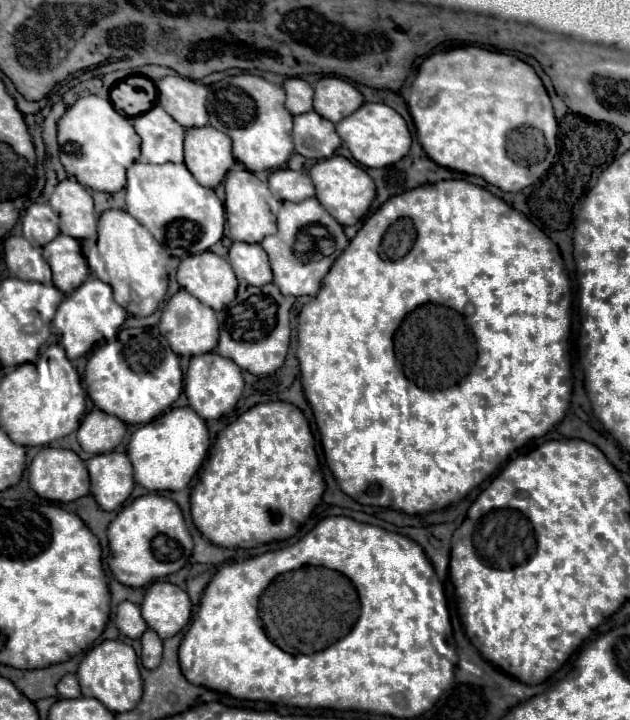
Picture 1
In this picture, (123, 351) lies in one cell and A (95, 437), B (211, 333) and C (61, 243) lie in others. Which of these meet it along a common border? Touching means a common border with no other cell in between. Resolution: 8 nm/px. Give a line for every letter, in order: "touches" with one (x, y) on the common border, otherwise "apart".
A: touches (111, 414)
B: touches (167, 341)
C: apart

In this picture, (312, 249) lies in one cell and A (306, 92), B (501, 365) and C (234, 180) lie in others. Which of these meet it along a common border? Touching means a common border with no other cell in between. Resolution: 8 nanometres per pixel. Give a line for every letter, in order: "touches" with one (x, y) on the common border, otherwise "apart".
A: apart
B: touches (329, 269)
C: touches (266, 236)

